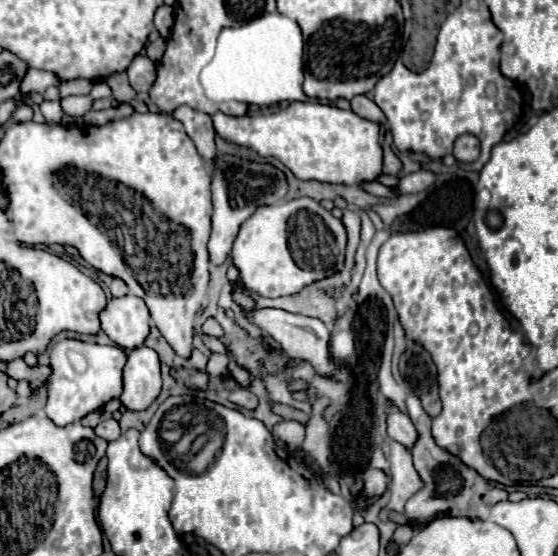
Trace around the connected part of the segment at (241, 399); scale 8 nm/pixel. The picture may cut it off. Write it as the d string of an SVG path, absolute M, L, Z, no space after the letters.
M235 388L231 394L229 394L229 400L237 406L243 406L243 408L255 408L257 406L257 396L251 394L249 390L245 388Z

